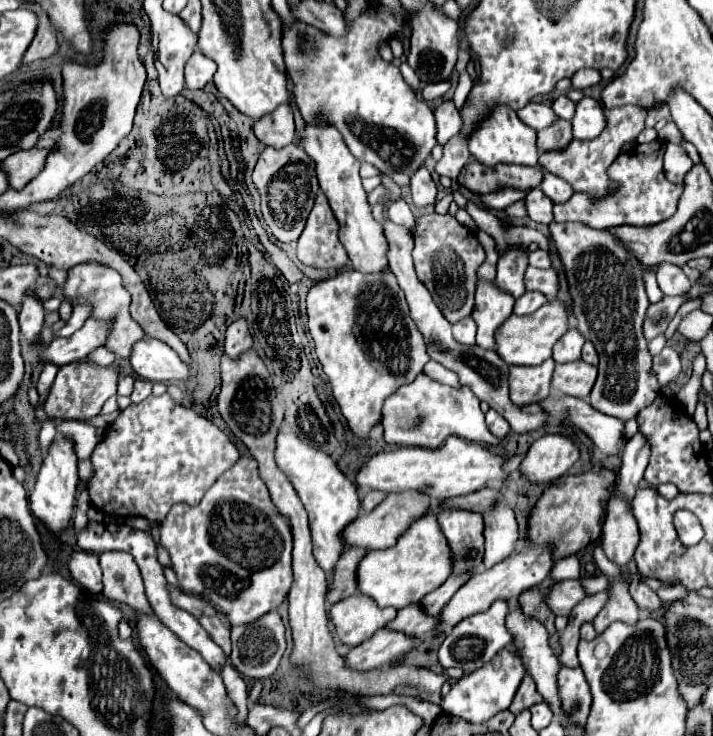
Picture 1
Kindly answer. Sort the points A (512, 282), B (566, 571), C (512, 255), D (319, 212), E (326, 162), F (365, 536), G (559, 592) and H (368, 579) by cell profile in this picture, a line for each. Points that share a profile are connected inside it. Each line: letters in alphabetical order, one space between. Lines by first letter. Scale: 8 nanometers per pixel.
A C
B
D
E
F
G
H

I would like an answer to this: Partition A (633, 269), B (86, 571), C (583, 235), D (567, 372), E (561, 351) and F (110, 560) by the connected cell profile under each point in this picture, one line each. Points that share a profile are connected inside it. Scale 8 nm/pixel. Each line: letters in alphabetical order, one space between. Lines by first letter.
A C
B
D
E
F

